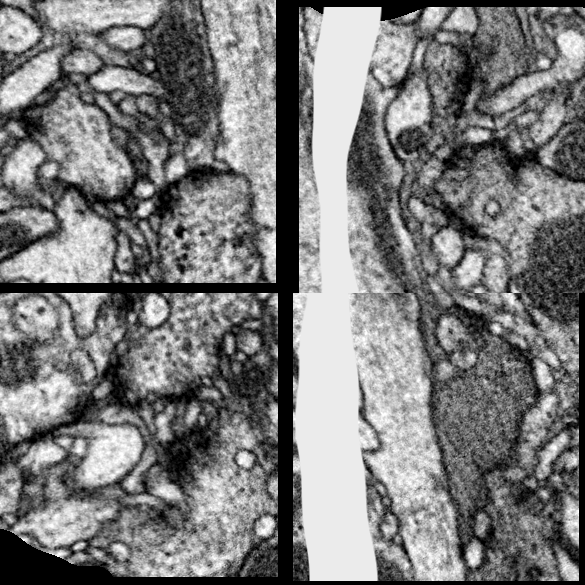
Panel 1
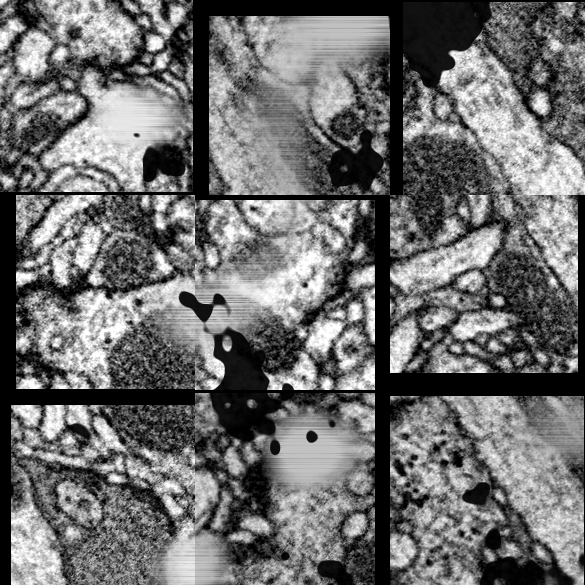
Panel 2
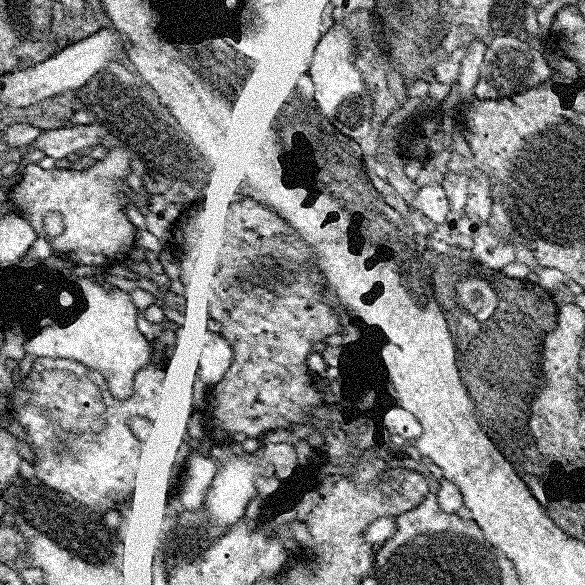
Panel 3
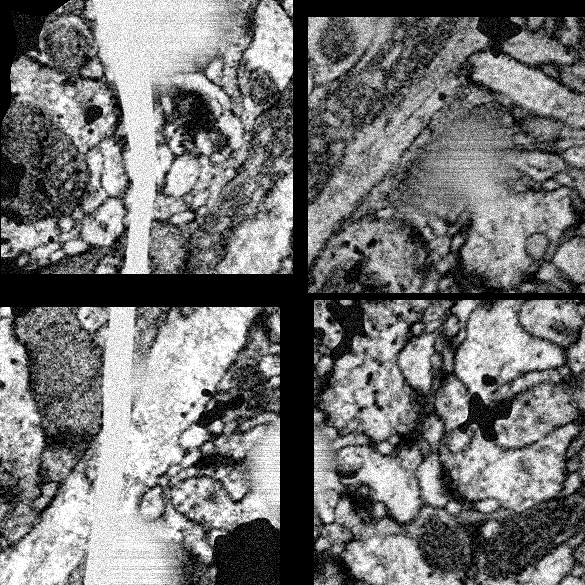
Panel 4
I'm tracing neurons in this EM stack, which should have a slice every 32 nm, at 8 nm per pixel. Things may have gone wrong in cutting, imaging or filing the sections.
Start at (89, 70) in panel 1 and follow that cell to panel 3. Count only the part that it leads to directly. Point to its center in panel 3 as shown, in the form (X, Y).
(21, 135)

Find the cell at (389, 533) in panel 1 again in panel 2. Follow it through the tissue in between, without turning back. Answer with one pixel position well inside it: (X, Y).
(442, 106)

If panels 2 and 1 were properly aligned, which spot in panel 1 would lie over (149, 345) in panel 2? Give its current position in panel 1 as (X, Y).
(580, 239)

